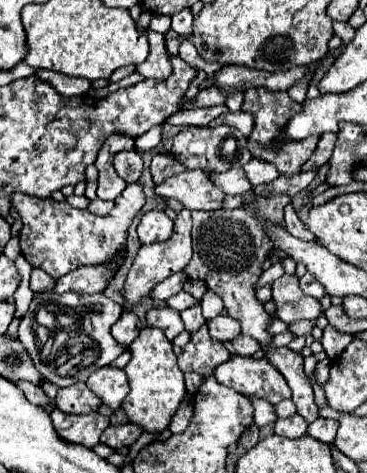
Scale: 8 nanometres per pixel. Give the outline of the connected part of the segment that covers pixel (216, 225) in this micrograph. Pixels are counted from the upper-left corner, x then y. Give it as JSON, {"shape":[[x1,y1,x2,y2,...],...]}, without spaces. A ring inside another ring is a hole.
{"shape":[[275,194,275,196,255,196,252,206,241,206,235,210,213,210,213,212,193,212,193,258,185,266,185,274,191,280,203,280,209,290,219,294,225,302,225,310,231,318,239,320,243,326,243,334,259,340,263,348,271,342,267,332,267,324,271,316,265,312,263,304,255,296,255,284,263,274,263,262,269,252,275,248,269,234,265,234,265,222,277,222,277,226,285,228,283,208,291,204,291,196]]}

